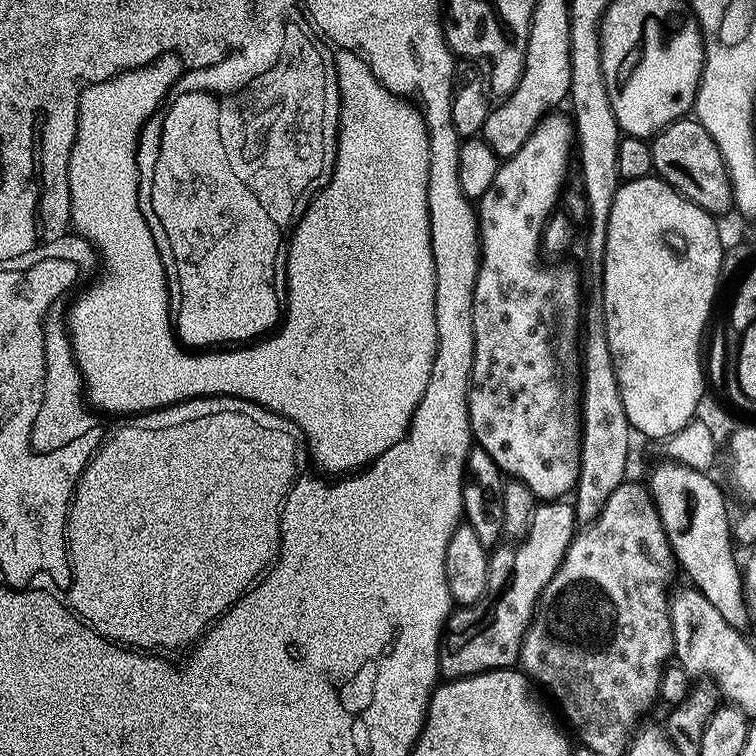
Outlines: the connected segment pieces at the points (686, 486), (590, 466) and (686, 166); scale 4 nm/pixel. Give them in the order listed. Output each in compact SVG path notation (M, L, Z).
M670 459L663 463L653 466L646 487L668 535L679 571L681 568L692 579L689 580L691 587L697 588L706 602L710 602L710 606L730 622L730 626L747 629L750 621L743 596L744 578L741 565L736 565L736 556L732 553L733 521L728 514L723 490L711 480L708 472L699 472Z
M599 299L587 301L582 312L582 324L586 331L582 336L582 348L584 344L584 393L580 396L580 408L578 404L578 435L580 438L580 469L574 489L574 507L576 509L577 525L587 526L596 521L598 514L602 514L602 506L606 506L606 498L618 490L620 484L625 483L628 472L628 451L632 448L632 436L634 429L626 418L626 406L622 406L622 394L620 383L616 377L616 367L612 361L612 351L608 345L608 335L603 330L604 318L602 304Z
M695 118L675 120L651 137L652 170L661 180L667 182L675 192L680 192L693 200L699 208L710 213L721 214L733 207L732 183L726 170L726 162L710 134L706 134L706 126L702 126Z

